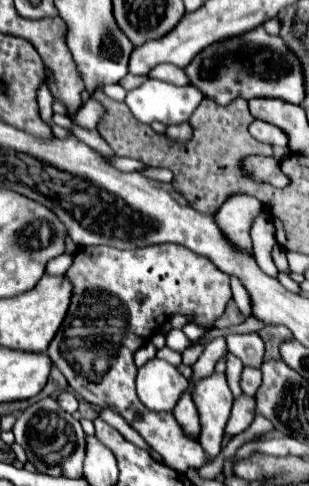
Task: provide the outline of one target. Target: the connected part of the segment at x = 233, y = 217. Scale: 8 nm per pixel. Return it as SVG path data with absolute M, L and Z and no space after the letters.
M233 196L229 198L219 212L215 214L215 222L219 230L225 234L233 248L249 254L253 252L251 244L251 224L261 212L261 202L251 196Z

